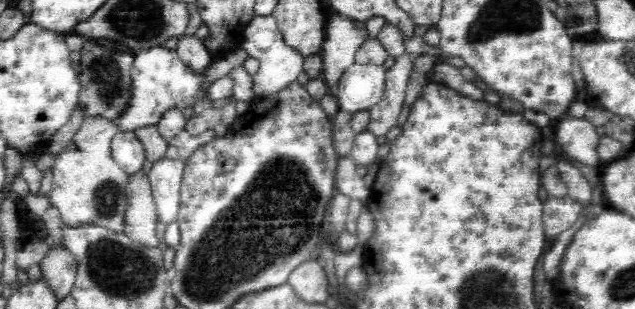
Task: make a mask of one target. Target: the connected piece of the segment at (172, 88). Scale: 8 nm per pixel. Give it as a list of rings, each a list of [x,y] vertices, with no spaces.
[[[153,46],[135,53],[135,62],[130,68],[133,77],[133,100],[130,108],[115,118],[118,130],[121,132],[134,131],[136,128],[155,126],[167,108],[185,110],[193,106],[197,94],[201,94],[203,102],[209,102],[208,89],[203,89],[203,76],[188,70],[181,61],[175,49],[167,49],[165,46]]]

